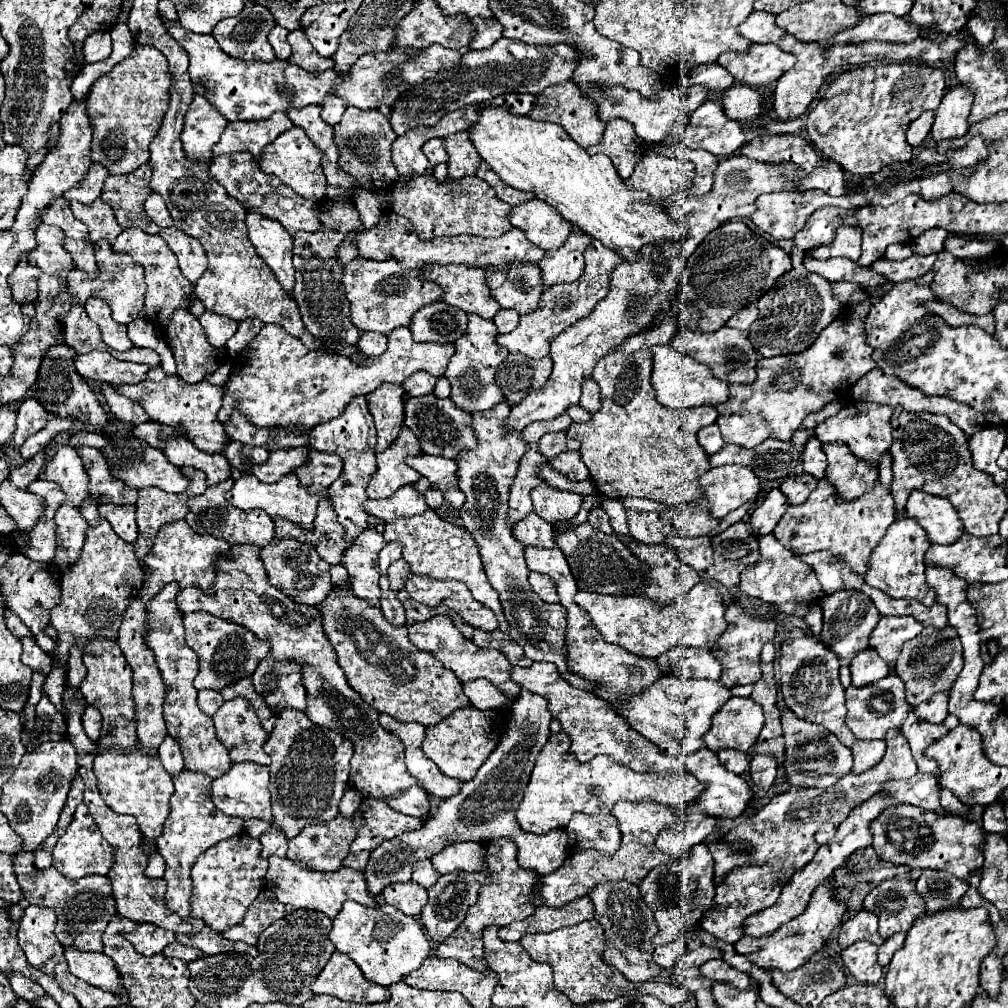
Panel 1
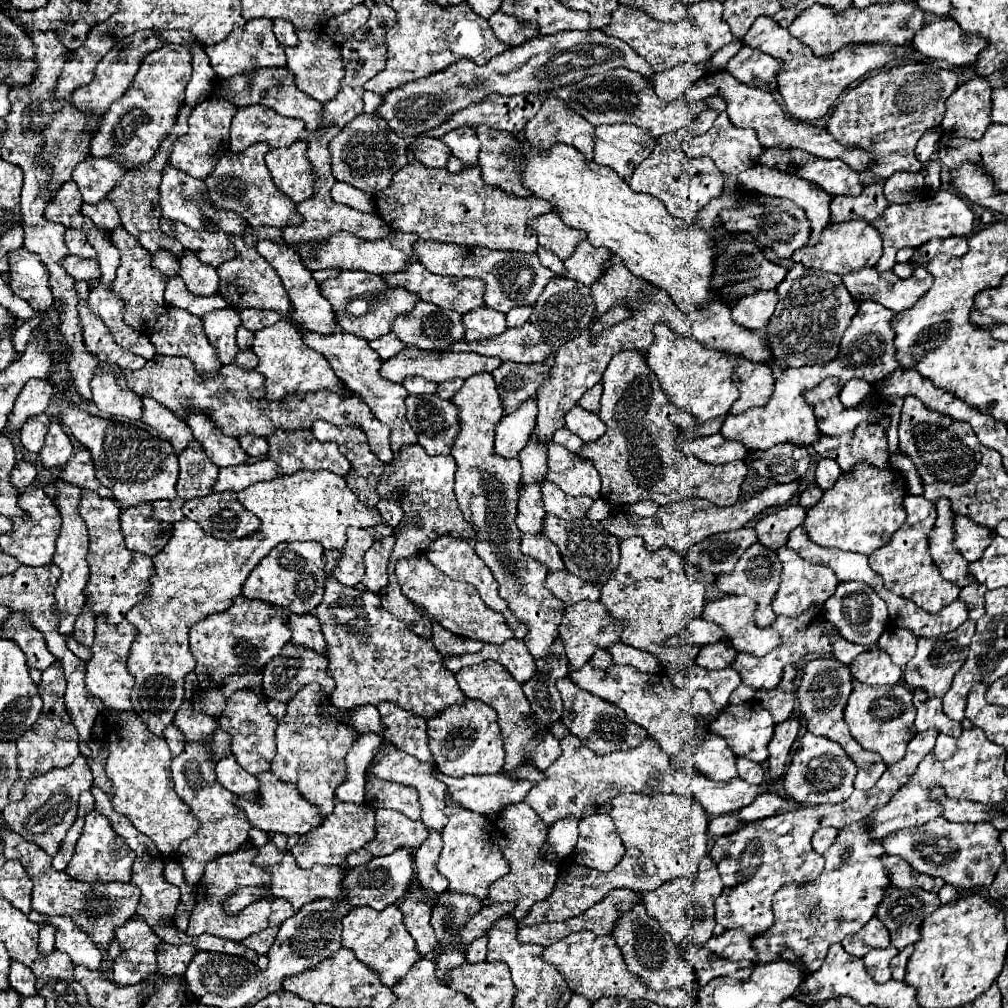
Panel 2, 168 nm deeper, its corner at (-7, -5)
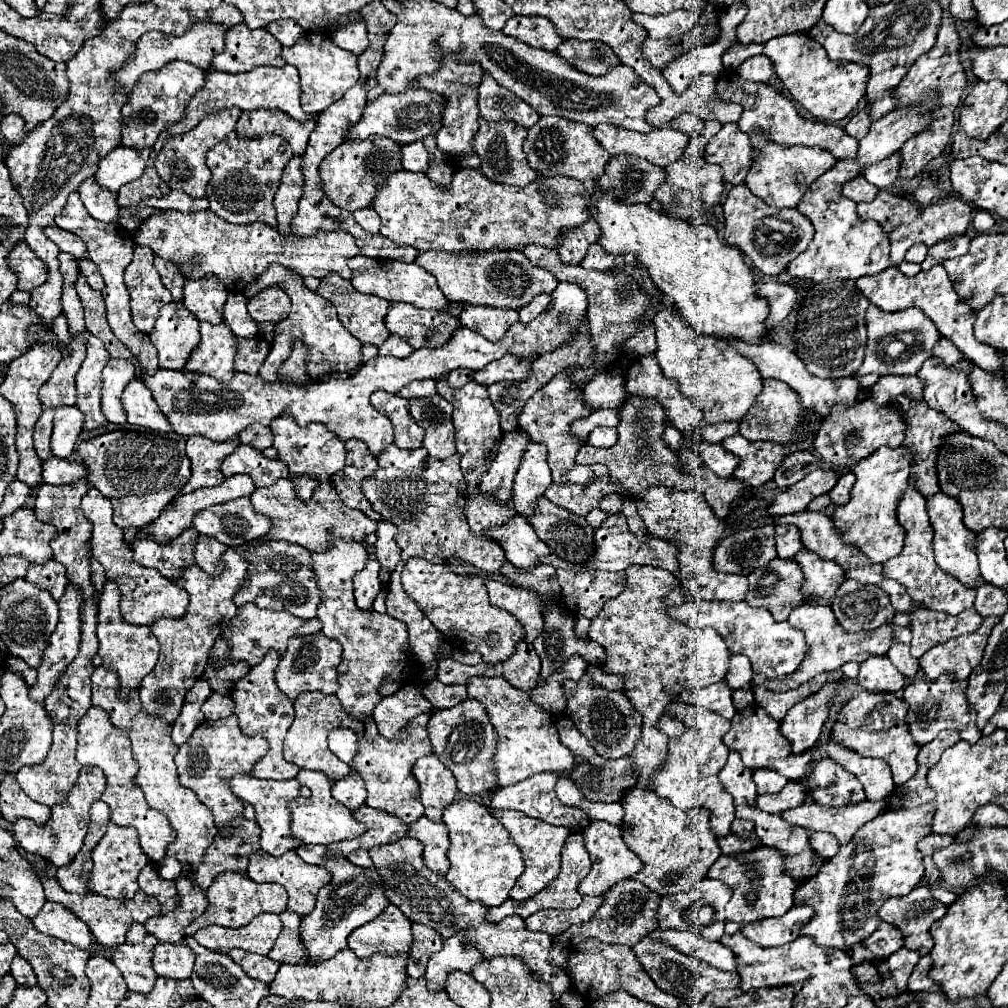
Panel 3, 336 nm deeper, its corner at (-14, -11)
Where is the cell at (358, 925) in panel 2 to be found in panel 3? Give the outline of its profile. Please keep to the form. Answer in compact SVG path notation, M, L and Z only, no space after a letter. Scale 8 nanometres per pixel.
M388 905L376 919L350 933L348 947L362 959L368 959L376 953L408 955L412 947L410 919L406 919L398 907Z

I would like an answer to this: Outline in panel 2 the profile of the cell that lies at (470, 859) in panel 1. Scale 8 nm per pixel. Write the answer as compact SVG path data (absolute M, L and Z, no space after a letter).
M447 805L445 815L449 823L441 831L443 851L437 863L439 871L449 881L449 891L475 895L477 899L481 899L481 903L487 903L489 885L511 871L499 849L499 841L495 841L495 825L489 823L485 815L473 813L459 805Z

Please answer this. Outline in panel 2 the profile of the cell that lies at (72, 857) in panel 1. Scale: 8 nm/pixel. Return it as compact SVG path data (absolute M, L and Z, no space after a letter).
M99 811L89 813L85 817L85 827L77 841L75 855L67 867L67 873L77 881L87 881L87 883L111 883L111 881L127 883L131 879L131 865L135 861L135 853L131 851L131 847L127 847L127 851L117 851L119 843L121 839L113 831L111 821Z

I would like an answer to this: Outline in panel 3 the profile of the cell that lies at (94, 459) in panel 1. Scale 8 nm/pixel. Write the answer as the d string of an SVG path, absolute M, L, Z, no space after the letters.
M52 457L42 465L42 479L50 485L70 485L74 481L88 481L88 473L84 463Z

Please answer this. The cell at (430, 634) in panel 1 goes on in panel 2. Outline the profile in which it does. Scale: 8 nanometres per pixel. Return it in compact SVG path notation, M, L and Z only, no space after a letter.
M483 661L481 665L463 667L459 673L455 673L455 679L465 697L481 699L497 711L497 723L501 729L505 749L503 771L515 771L525 763L529 763L537 771L545 771L559 757L559 741L547 727L541 729L541 725L537 725L535 719L529 719L533 715L533 709L525 699L525 693L521 691L521 683L515 683L515 679L507 673L507 669L503 669L503 665L499 665L497 661Z

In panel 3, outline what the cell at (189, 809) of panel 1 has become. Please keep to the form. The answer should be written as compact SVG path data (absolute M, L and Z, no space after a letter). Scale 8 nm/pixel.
M234 715L222 721L204 721L200 727L194 729L192 737L184 745L180 745L180 751L176 753L180 785L194 791L196 797L214 813L216 827L222 833L234 833L232 819L242 817L244 811L244 803L230 791L230 777L234 777L236 773L250 773L252 765L260 757L264 757L266 751L266 739L262 735L244 735Z

